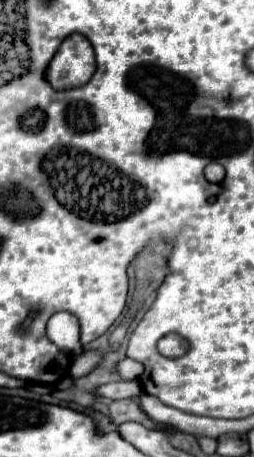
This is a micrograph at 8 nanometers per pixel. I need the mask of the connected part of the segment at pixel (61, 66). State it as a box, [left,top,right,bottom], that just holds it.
[47,33,95,89]

